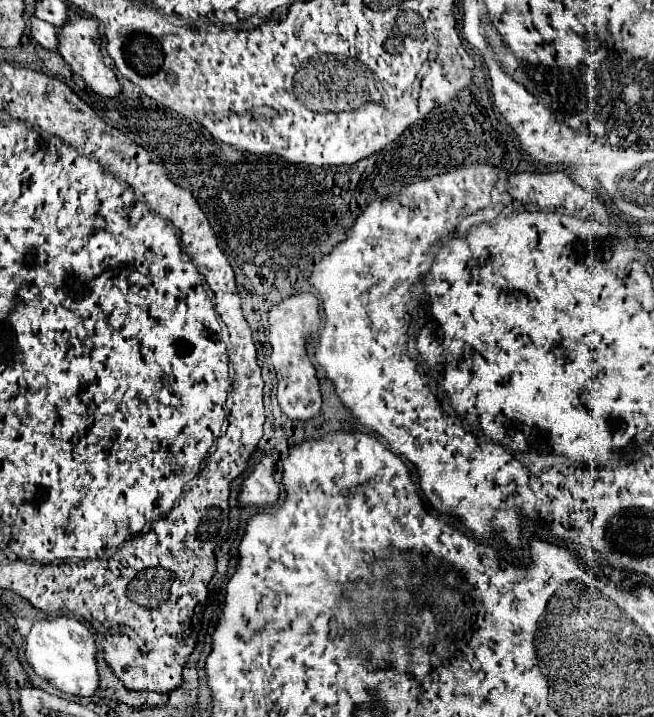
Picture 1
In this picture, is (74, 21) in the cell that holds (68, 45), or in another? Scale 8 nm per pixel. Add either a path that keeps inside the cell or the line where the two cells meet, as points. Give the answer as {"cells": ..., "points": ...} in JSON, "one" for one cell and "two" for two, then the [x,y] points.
{"cells":"one","points":[[74,36]]}

